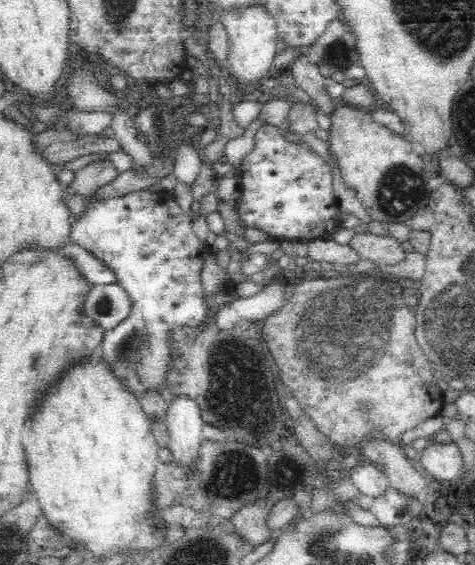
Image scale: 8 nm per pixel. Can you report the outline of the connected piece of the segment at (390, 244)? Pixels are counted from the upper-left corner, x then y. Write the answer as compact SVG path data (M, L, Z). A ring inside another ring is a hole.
M366 232L356 233L349 244L358 251L361 259L384 265L393 265L406 260L410 249L406 242L398 241L388 232L381 236Z

